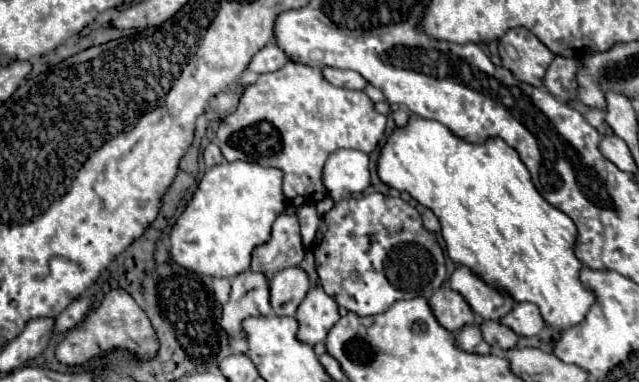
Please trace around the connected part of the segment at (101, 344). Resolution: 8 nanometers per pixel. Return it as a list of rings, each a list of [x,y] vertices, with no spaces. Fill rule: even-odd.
[[[111,290],[105,300],[69,334],[59,342],[55,356],[61,364],[67,366],[81,366],[91,358],[101,358],[111,350],[129,350],[135,354],[139,362],[147,362],[155,358],[155,352],[159,352],[159,340],[155,336],[155,328],[147,320],[147,314],[141,310],[141,306],[133,300],[131,294],[125,290]]]

